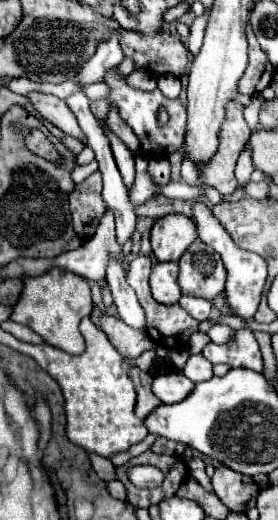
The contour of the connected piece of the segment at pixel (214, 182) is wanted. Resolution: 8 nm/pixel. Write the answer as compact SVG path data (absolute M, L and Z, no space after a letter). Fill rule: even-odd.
M233 102L227 108L227 120L221 128L221 144L213 160L201 170L201 180L221 194L233 194L239 186L235 178L237 158L249 140L249 128L243 118L243 106Z

